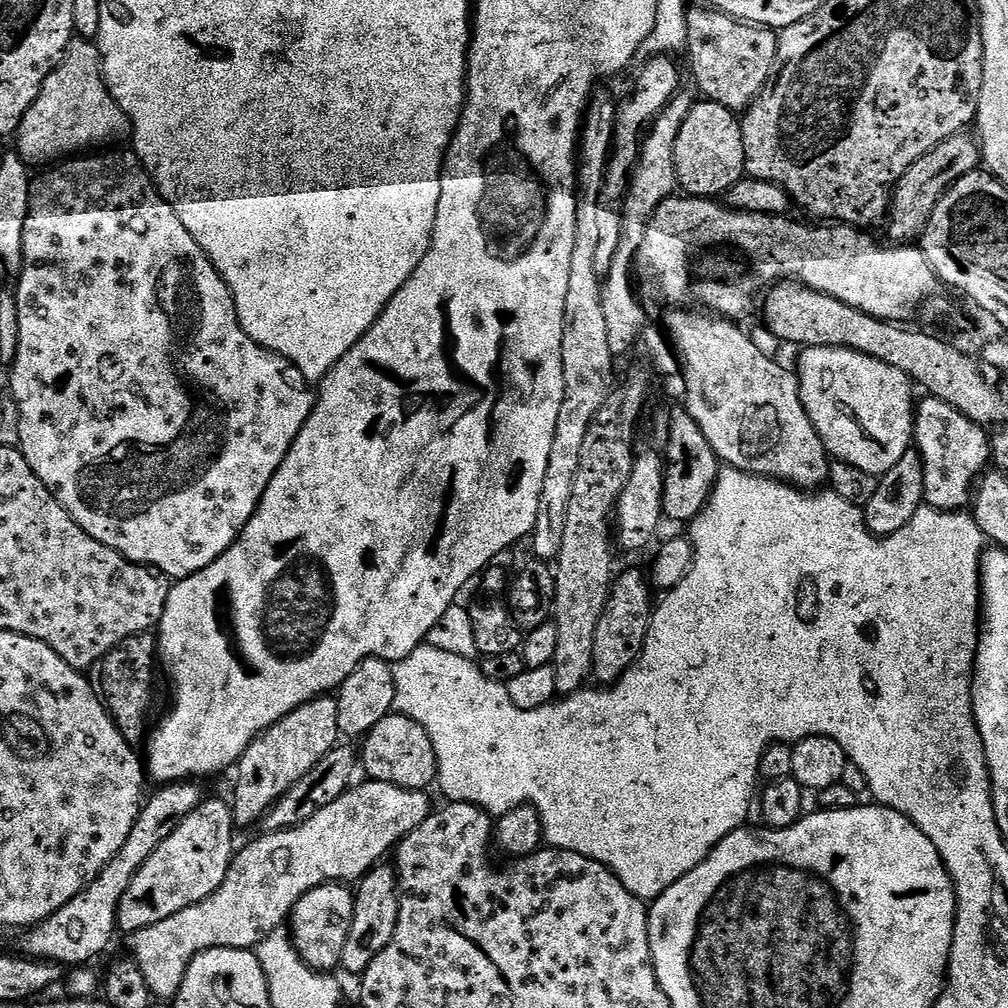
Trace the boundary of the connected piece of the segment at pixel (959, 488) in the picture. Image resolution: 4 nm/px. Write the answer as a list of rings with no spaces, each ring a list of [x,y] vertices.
[[[924,398],[914,408],[914,448],[924,463],[924,504],[943,512],[967,509],[974,489],[992,459],[990,436],[981,425],[966,418],[954,406]]]

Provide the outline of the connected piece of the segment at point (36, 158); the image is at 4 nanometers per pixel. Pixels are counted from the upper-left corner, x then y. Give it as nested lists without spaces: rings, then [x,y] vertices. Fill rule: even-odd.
[[[73,38],[70,46],[64,51],[64,59],[46,78],[34,106],[26,110],[20,123],[20,131],[14,136],[14,141],[16,140],[14,148],[29,166],[35,166],[35,164],[52,166],[65,158],[72,158],[77,154],[87,153],[89,150],[100,150],[105,146],[119,145],[116,144],[119,140],[129,139],[131,130],[132,124],[128,121],[128,115],[121,110],[118,102],[114,102],[114,98],[108,93],[99,47],[91,40]]]

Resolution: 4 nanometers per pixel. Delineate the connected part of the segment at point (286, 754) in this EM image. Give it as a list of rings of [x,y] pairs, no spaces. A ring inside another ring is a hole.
[[[331,695],[319,696],[298,706],[298,710],[286,714],[286,718],[256,736],[234,768],[236,789],[230,795],[230,807],[235,827],[252,828],[255,824],[257,827],[278,798],[282,798],[298,778],[306,778],[306,774],[310,774],[310,770],[337,747],[339,740],[336,739],[341,736],[338,706]]]

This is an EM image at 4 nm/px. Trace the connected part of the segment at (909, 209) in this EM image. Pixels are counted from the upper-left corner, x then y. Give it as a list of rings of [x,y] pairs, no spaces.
[[[968,135],[951,136],[938,142],[938,146],[930,150],[930,154],[918,158],[918,162],[914,162],[914,166],[910,166],[906,174],[902,174],[896,184],[896,191],[892,193],[892,206],[886,220],[888,236],[892,239],[889,241],[893,245],[904,246],[909,242],[919,241],[930,222],[930,214],[934,214],[934,206],[938,206],[950,186],[981,167],[982,157],[977,137]]]

